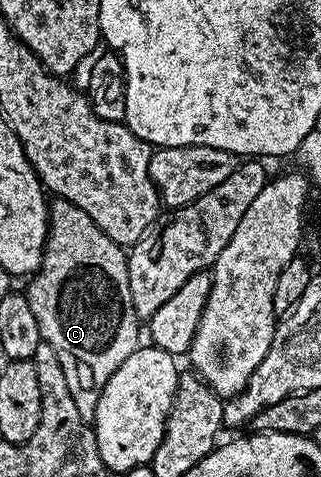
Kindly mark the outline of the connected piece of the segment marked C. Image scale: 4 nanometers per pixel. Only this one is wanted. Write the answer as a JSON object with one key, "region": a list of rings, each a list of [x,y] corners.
{"region":[[[53,199],[48,206],[48,237],[44,243],[44,257],[40,269],[33,272],[27,281],[26,295],[30,310],[38,321],[38,330],[43,343],[54,350],[58,366],[66,374],[66,386],[70,386],[70,398],[74,398],[81,420],[95,421],[98,398],[110,374],[130,358],[141,347],[142,324],[136,315],[130,298],[130,278],[128,277],[128,257],[121,245],[115,244],[108,235],[74,202]]]}

